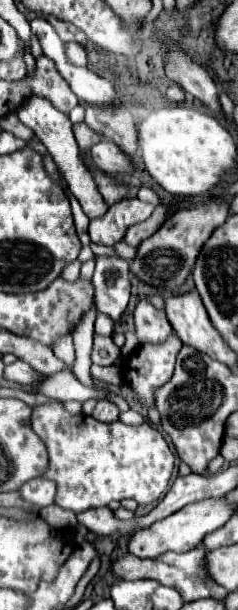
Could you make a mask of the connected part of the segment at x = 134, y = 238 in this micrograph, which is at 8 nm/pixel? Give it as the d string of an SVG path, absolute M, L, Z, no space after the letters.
M157 206L155 212L153 212L153 216L151 216L147 222L135 224L135 226L131 226L131 228L127 230L123 242L129 244L129 246L135 246L135 248L137 248L145 238L149 238L149 236L163 224L163 220L165 220L165 212L167 212L167 210L165 210L163 206Z

